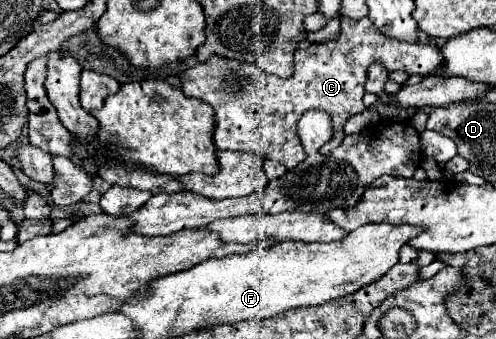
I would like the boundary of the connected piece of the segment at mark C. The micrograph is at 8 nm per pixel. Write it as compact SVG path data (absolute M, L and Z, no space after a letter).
M342 17L340 33L334 39L314 43L308 49L298 49L294 53L292 77L282 79L264 73L258 65L216 55L186 69L178 77L186 97L196 97L214 109L214 145L218 149L252 151L266 159L278 161L286 169L292 169L306 157L302 141L296 133L296 125L302 113L314 109L330 115L334 135L320 149L320 153L326 155L342 143L344 123L352 115L366 109L362 105L364 81L372 63L382 63L388 73L402 69L410 75L430 75L440 67L440 61L442 55L434 45L404 43L384 37L368 17L362 17L360 21Z

